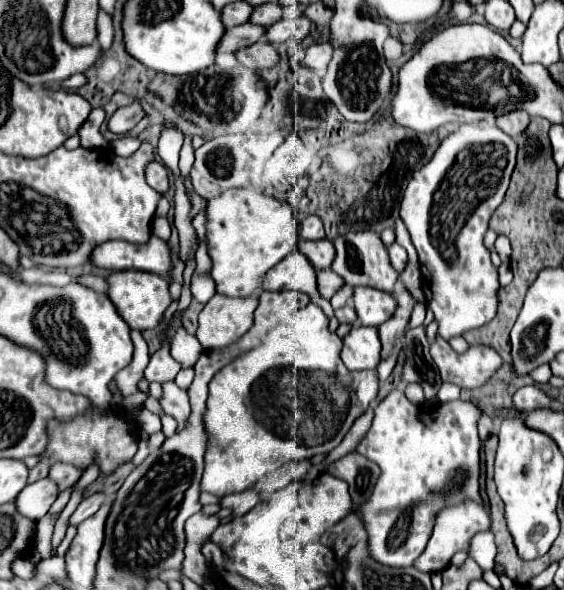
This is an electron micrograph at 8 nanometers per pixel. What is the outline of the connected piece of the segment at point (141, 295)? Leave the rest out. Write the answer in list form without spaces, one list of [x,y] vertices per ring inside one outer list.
[[[121,270],[121,272],[111,272],[107,278],[107,296],[121,314],[121,318],[135,330],[147,330],[147,328],[157,328],[161,324],[161,314],[163,310],[171,304],[169,296],[169,284],[151,274],[151,272],[141,272],[141,270]]]

